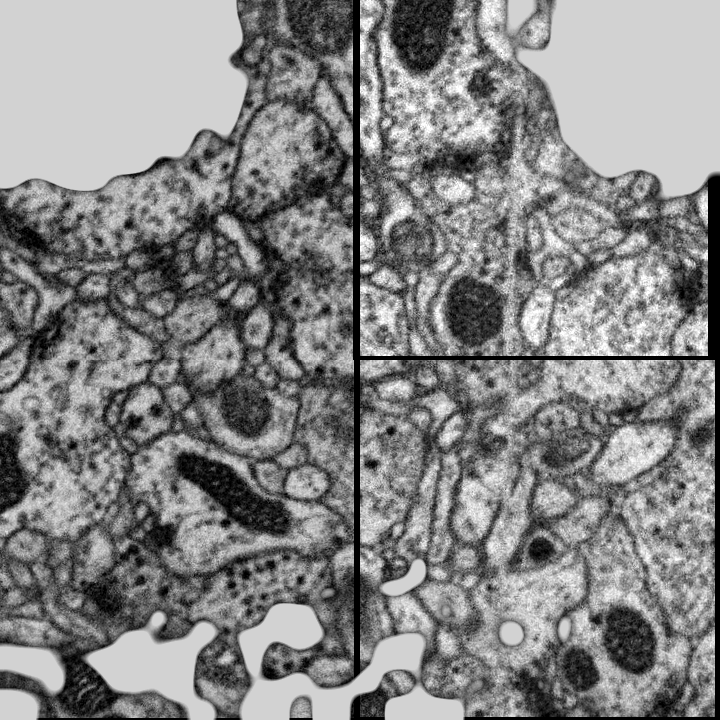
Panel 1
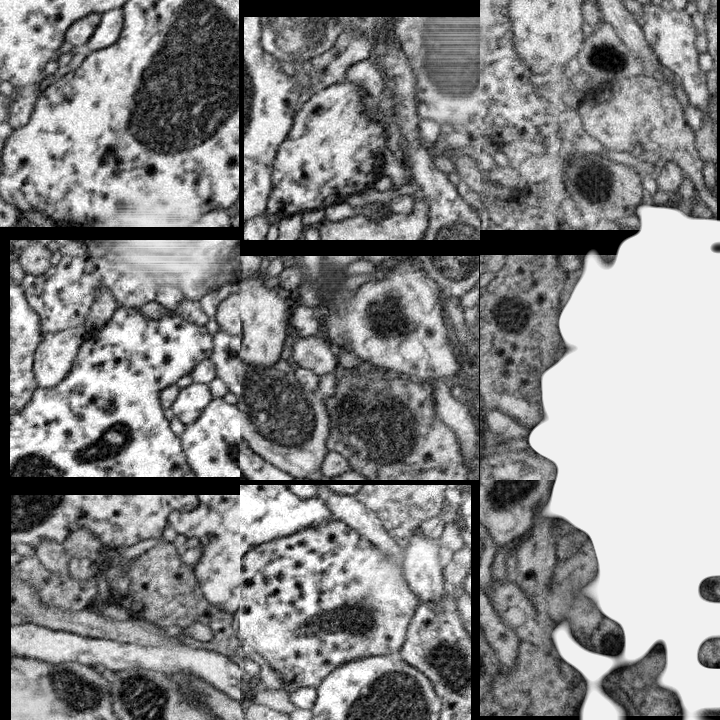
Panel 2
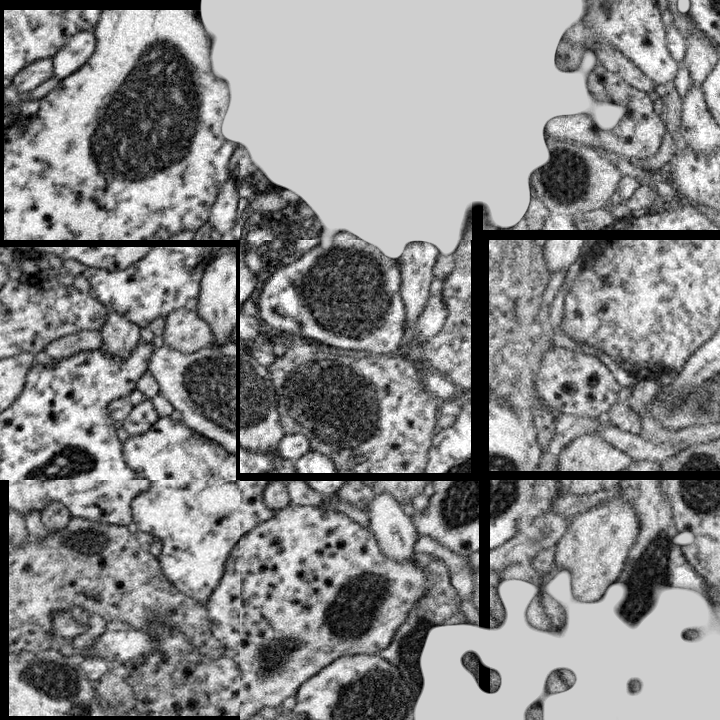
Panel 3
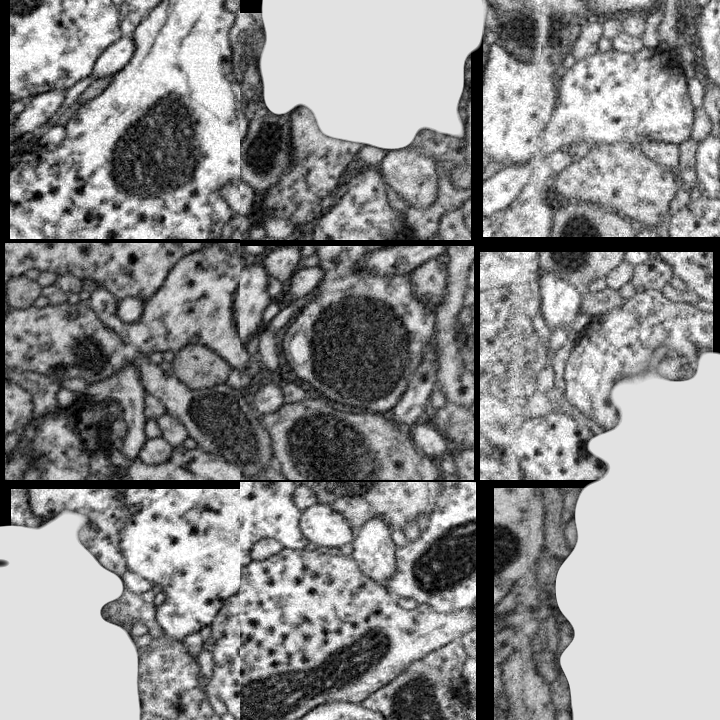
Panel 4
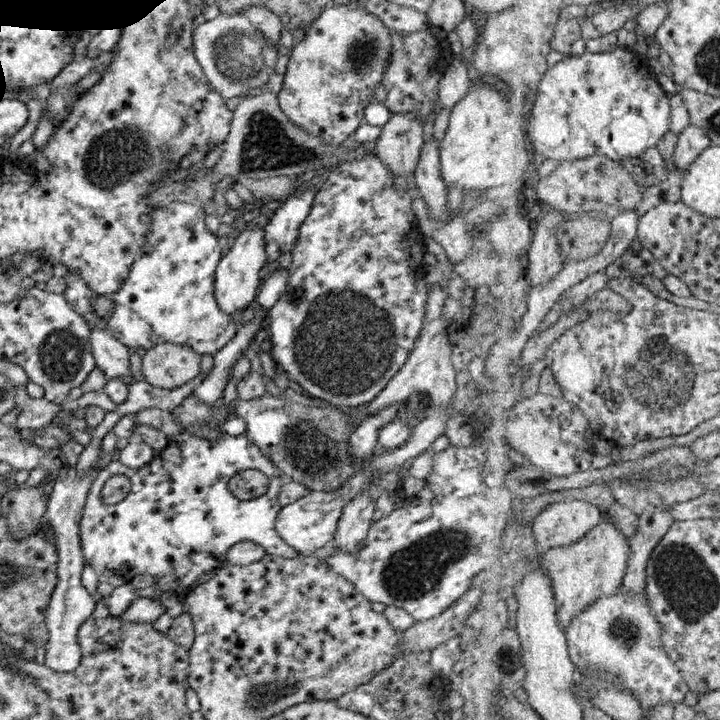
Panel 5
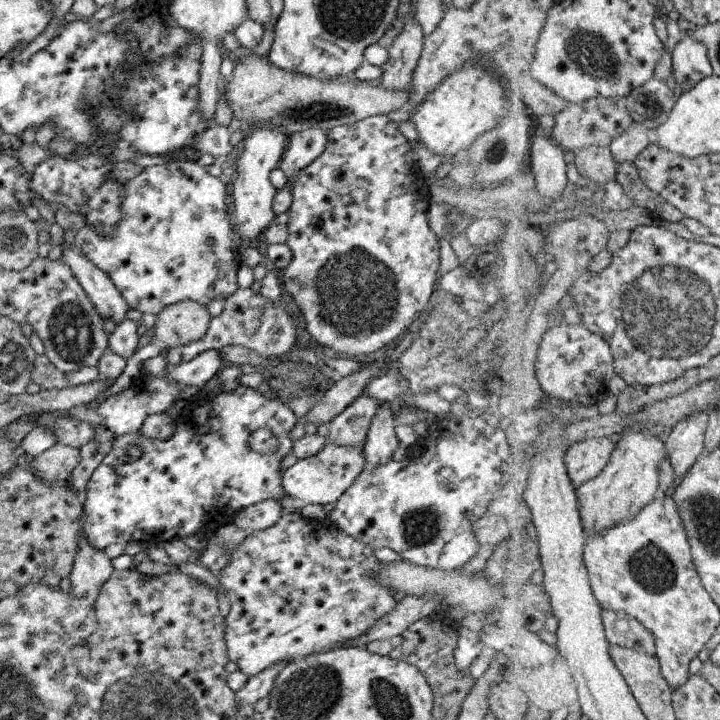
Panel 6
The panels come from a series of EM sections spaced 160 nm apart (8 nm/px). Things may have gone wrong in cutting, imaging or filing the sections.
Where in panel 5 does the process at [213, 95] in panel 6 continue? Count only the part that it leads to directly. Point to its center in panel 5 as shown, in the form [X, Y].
[235, 57]

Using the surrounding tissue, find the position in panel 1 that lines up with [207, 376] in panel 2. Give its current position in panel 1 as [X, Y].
[158, 385]

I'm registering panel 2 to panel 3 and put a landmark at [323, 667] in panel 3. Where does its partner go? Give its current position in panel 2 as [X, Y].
[341, 670]

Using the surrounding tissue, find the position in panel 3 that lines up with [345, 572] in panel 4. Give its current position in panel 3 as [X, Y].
[350, 525]

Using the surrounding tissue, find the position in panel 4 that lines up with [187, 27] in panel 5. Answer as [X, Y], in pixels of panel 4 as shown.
[215, 24]

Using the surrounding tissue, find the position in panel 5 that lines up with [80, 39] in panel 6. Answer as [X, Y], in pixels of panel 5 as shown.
[82, 72]

